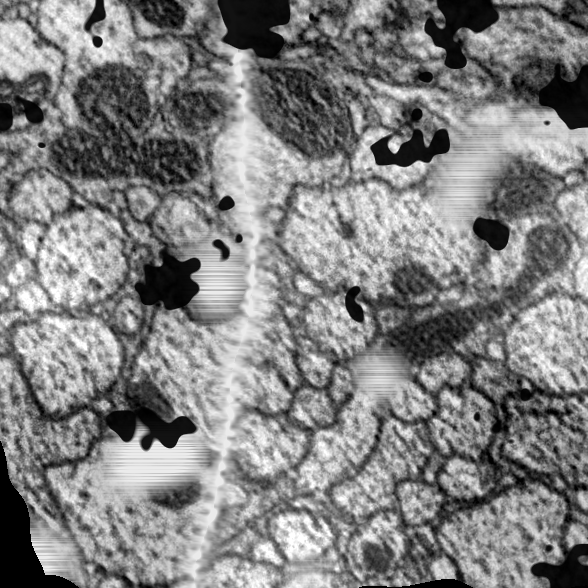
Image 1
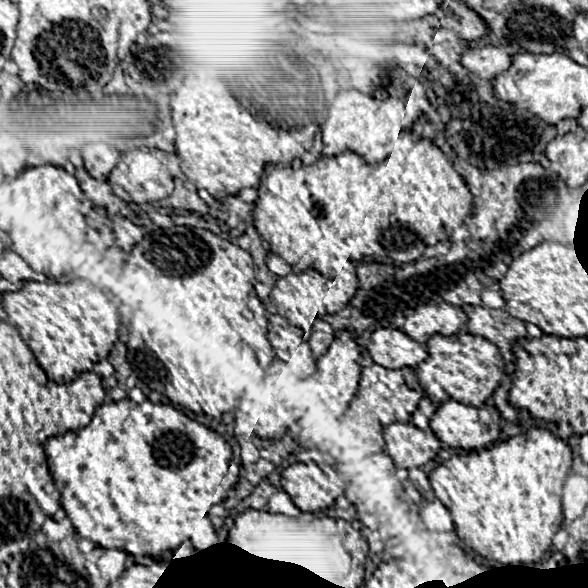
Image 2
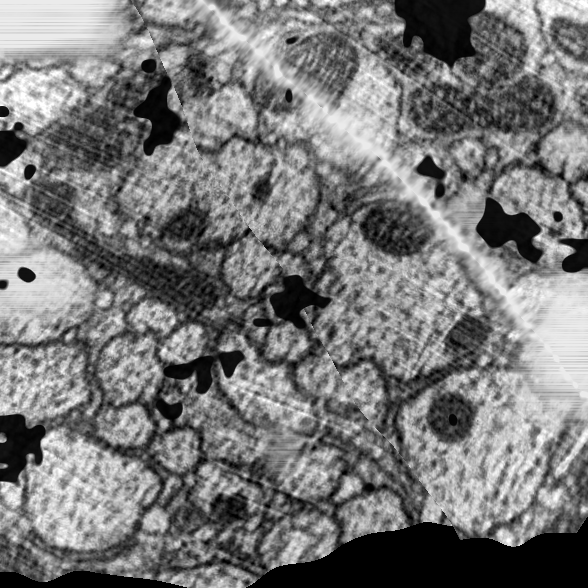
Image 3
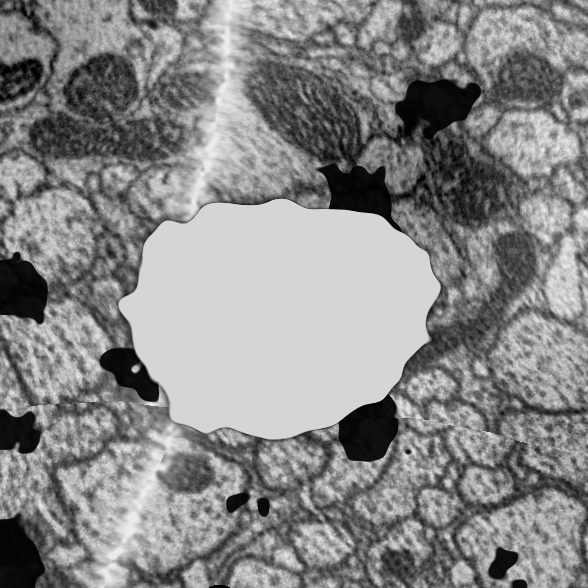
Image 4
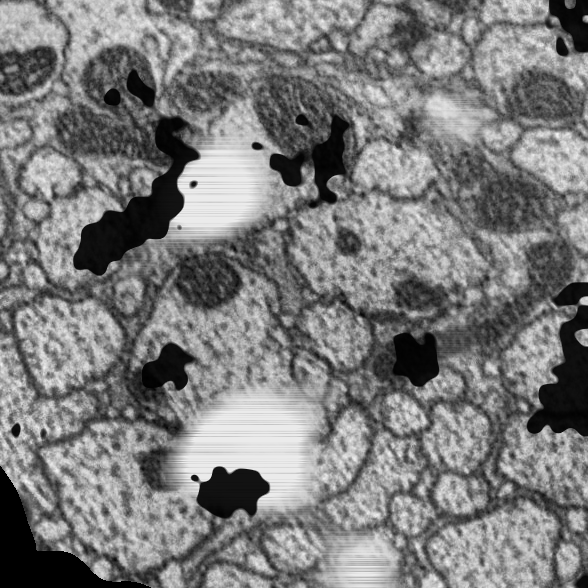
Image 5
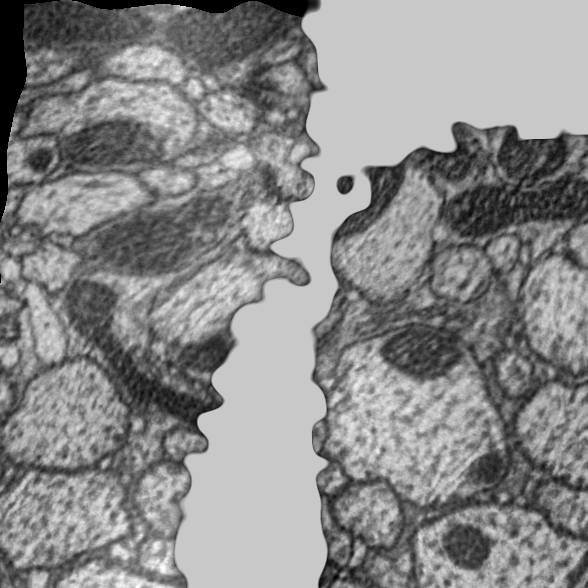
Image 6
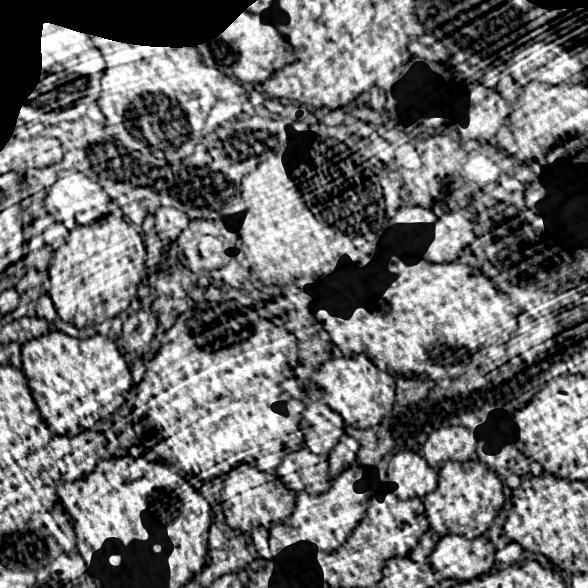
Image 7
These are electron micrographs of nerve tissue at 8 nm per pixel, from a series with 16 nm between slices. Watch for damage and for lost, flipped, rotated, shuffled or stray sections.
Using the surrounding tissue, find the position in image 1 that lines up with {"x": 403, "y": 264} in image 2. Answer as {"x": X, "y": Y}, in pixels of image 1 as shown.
{"x": 419, "y": 308}

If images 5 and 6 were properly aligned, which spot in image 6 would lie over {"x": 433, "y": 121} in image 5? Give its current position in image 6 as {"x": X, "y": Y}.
{"x": 248, "y": 172}

